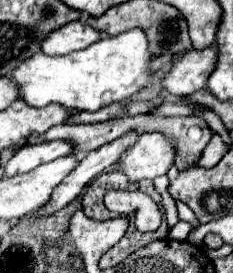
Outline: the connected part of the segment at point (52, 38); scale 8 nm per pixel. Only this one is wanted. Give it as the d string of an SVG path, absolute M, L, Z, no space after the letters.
M76 20L76 22L70 22L70 24L58 28L56 32L50 32L42 42L42 52L48 56L62 56L62 54L68 54L74 50L88 48L102 36L104 34L100 30L92 28L90 24L86 24L82 20Z

